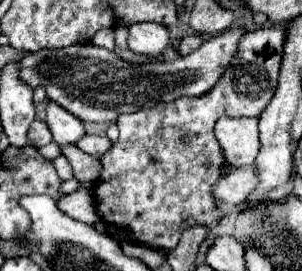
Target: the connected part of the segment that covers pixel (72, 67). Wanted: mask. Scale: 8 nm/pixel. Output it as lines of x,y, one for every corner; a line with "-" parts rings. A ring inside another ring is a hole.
229,28
217,36
211,36
189,56
175,62
153,62
135,66
117,58
115,52
93,44
79,44
67,48
43,48
17,60
19,78
35,88
45,88
47,100
59,104
83,122
115,122
119,114
137,112
139,108
153,108
159,102
171,102
181,96
203,96
231,64
231,56
237,54
245,28

